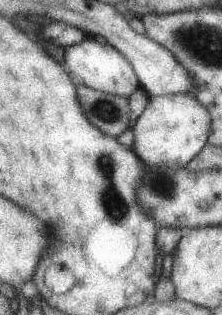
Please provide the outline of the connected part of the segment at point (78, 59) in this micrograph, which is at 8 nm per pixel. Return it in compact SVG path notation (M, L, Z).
M87 36L82 42L66 47L63 62L66 69L78 77L82 85L103 93L128 98L141 86L136 71L127 58L110 43L100 43L92 36Z

